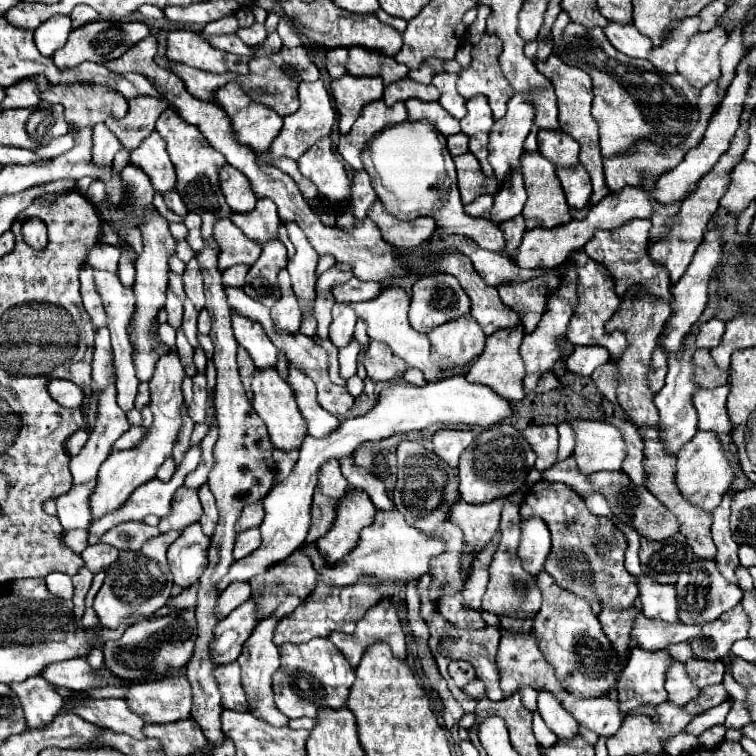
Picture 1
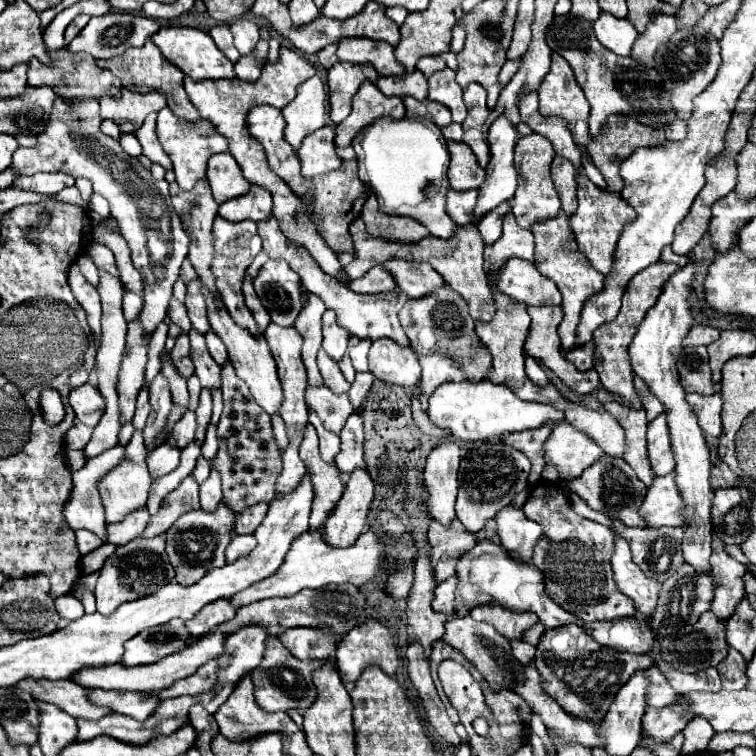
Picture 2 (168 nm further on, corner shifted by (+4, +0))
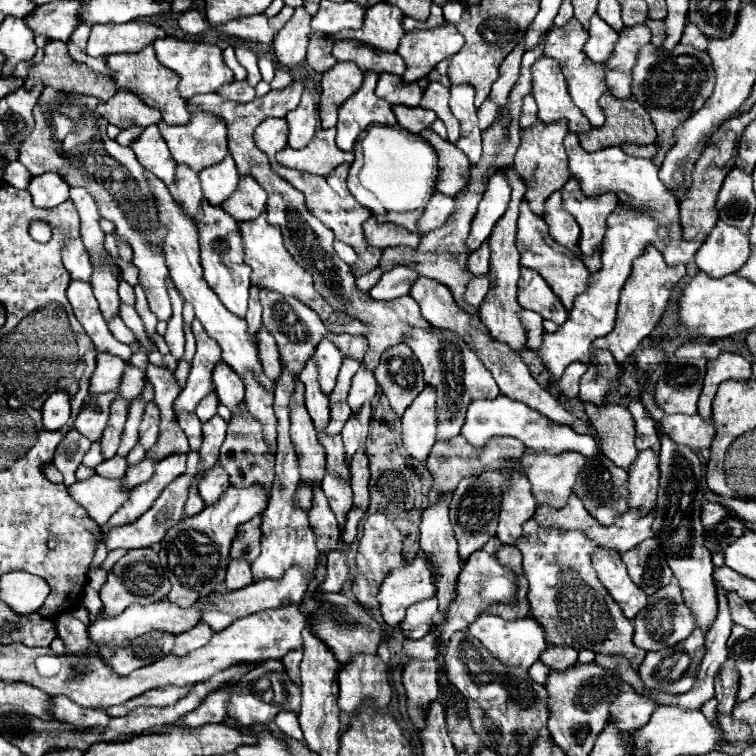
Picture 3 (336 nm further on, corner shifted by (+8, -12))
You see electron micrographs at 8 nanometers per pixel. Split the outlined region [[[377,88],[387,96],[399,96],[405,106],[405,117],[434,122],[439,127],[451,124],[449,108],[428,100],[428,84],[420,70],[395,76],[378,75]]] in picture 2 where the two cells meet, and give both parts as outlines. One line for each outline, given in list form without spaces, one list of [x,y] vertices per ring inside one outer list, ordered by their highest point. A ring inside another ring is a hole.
[[[420,70],[395,76],[378,75],[377,88],[387,96],[412,96],[417,100],[428,99],[428,84]]]
[[[404,96],[402,99],[406,110],[405,117],[432,121],[439,127],[451,124],[452,114],[444,104],[428,99],[417,100],[412,96]]]

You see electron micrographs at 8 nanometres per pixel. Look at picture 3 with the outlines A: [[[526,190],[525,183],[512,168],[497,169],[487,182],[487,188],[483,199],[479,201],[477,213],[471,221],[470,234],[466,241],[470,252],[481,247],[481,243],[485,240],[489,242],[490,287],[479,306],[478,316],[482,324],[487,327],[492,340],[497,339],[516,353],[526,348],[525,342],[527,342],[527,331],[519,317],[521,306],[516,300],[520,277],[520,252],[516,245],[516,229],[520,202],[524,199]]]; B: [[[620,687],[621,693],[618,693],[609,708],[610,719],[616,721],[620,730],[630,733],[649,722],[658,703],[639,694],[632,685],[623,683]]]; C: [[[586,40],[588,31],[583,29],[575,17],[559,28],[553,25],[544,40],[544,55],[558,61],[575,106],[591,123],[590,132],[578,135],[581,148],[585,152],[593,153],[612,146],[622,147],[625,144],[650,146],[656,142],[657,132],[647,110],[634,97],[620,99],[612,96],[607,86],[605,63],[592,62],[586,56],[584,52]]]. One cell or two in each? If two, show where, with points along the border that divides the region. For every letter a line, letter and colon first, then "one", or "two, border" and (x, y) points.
A: two, border (507, 169), (505, 173), (511, 189), (509, 201), (504, 213), (494, 224), (488, 239)
B: one
C: two, border (609, 93), (605, 93), (599, 99), (599, 105), (605, 119), (601, 125), (592, 128)

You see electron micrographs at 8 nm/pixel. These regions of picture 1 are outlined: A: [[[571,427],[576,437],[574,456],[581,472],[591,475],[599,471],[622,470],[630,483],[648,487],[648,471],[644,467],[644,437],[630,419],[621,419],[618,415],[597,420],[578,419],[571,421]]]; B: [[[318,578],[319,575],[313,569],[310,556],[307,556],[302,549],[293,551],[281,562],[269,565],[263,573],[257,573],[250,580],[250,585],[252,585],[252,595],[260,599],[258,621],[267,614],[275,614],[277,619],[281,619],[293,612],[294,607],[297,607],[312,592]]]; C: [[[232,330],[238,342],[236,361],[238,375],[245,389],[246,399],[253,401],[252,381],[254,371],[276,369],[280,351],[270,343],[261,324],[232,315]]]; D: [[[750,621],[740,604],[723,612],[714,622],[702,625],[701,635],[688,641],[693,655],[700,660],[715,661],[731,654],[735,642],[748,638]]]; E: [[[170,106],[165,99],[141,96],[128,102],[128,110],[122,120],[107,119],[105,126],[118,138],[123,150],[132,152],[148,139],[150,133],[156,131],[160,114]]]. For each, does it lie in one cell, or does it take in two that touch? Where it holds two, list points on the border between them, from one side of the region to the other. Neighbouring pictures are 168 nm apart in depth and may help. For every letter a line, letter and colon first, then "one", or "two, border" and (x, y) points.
A: two, border (606, 418), (620, 429), (627, 445), (627, 455), (621, 464), (622, 469)
B: one
C: two, border (238, 347), (241, 346), (248, 354), (256, 370)
D: one
E: one

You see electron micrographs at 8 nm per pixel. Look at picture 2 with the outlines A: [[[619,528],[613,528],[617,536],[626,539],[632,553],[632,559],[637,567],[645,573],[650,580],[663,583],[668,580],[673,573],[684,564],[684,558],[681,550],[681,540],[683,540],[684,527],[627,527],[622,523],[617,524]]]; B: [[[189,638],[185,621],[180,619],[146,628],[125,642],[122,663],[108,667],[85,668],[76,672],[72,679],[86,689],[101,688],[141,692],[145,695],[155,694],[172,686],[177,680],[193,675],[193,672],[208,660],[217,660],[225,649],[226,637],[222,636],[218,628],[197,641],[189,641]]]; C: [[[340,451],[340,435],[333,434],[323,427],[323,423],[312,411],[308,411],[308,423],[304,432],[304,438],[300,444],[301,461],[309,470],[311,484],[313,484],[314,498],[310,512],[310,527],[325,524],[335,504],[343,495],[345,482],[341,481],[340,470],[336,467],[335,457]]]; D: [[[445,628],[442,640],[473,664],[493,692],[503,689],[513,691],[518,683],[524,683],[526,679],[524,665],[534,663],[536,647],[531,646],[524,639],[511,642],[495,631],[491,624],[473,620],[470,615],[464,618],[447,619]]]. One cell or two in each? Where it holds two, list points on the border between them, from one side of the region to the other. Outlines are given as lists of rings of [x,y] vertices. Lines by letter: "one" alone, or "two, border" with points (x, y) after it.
A: one
B: two, border (189, 641), (183, 648), (155, 663), (142, 666), (121, 664)
C: two, border (308, 423), (315, 429), (320, 456), (327, 463), (335, 466)
D: two, border (511, 642), (512, 654), (523, 665)

